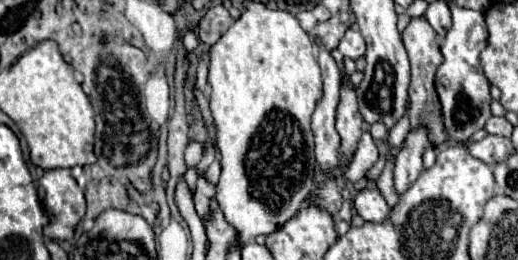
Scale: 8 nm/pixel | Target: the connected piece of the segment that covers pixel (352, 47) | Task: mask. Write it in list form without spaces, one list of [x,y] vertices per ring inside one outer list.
[[[347,29],[343,39],[339,41],[339,47],[343,57],[349,57],[349,59],[359,59],[365,55],[365,39],[361,37],[359,31],[355,29]]]

